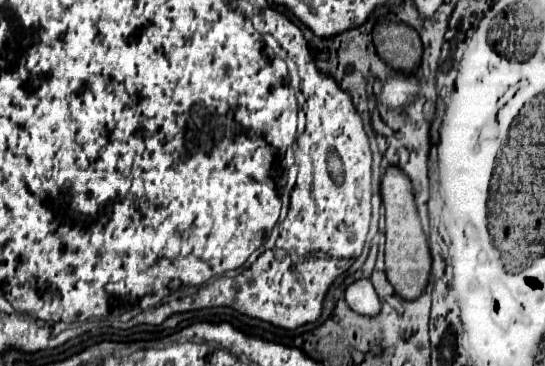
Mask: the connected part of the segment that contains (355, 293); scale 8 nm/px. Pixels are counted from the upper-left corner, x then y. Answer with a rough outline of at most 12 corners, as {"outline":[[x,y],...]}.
{"outline":[[370,278],[344,290],[346,304],[358,314],[374,316],[380,300]]}

